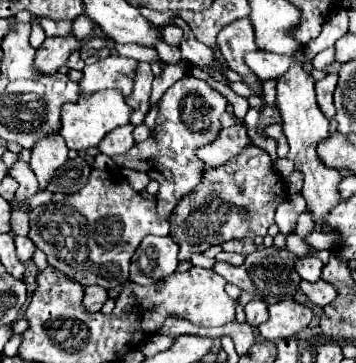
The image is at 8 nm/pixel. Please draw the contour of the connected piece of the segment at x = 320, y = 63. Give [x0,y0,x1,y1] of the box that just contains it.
[312,47,335,70]

